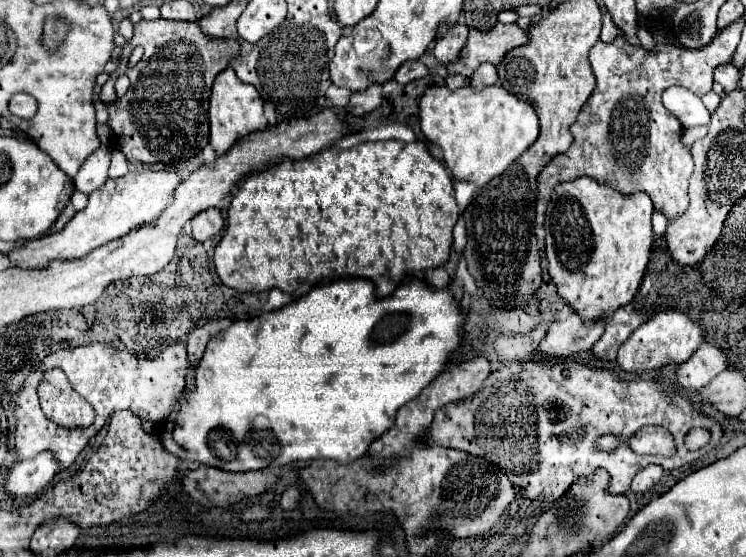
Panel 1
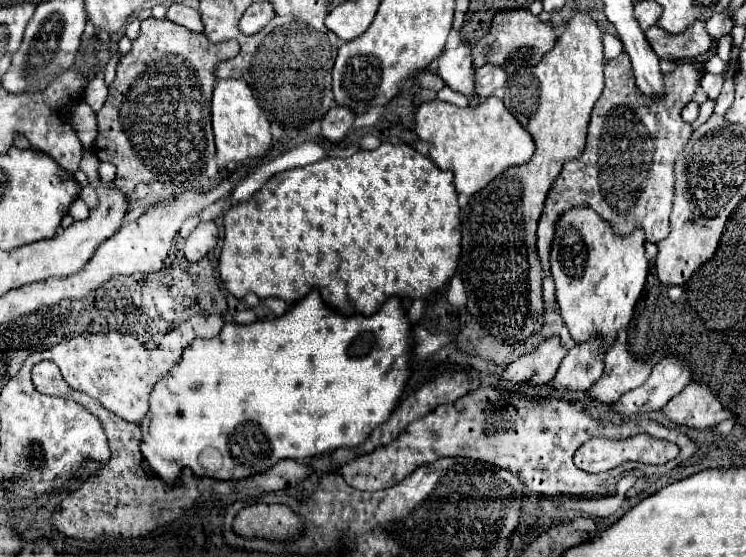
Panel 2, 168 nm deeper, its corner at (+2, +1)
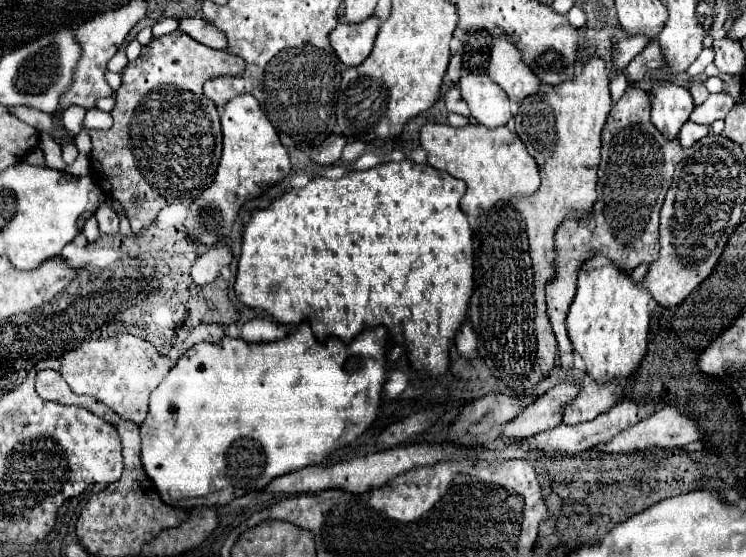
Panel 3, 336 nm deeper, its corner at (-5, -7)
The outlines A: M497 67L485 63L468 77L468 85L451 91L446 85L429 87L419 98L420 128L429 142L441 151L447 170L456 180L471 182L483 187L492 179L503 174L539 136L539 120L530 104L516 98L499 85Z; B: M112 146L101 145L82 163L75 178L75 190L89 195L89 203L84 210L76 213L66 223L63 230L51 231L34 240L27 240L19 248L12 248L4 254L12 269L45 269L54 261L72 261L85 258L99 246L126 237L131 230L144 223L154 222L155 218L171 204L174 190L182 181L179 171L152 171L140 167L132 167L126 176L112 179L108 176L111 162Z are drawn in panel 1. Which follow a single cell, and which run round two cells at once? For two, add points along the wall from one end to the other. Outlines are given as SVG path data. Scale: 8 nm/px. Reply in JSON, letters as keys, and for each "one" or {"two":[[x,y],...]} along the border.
{"A":{"two":[[497,83],[487,85],[479,90],[467,86]]},"B":{"two":[[109,177],[102,185],[88,194]]}}

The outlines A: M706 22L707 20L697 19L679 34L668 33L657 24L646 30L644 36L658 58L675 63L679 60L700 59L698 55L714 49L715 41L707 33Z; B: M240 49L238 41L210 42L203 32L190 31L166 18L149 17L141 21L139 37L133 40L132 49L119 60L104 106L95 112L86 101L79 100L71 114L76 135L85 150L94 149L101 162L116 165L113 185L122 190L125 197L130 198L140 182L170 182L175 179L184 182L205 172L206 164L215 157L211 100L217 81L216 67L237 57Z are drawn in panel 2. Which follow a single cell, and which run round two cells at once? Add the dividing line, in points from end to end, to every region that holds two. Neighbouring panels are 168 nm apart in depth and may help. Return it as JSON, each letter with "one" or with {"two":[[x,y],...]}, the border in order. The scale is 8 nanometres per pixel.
{"A":"one","B":{"two":[[97,112],[97,136],[93,142],[94,148]]}}

